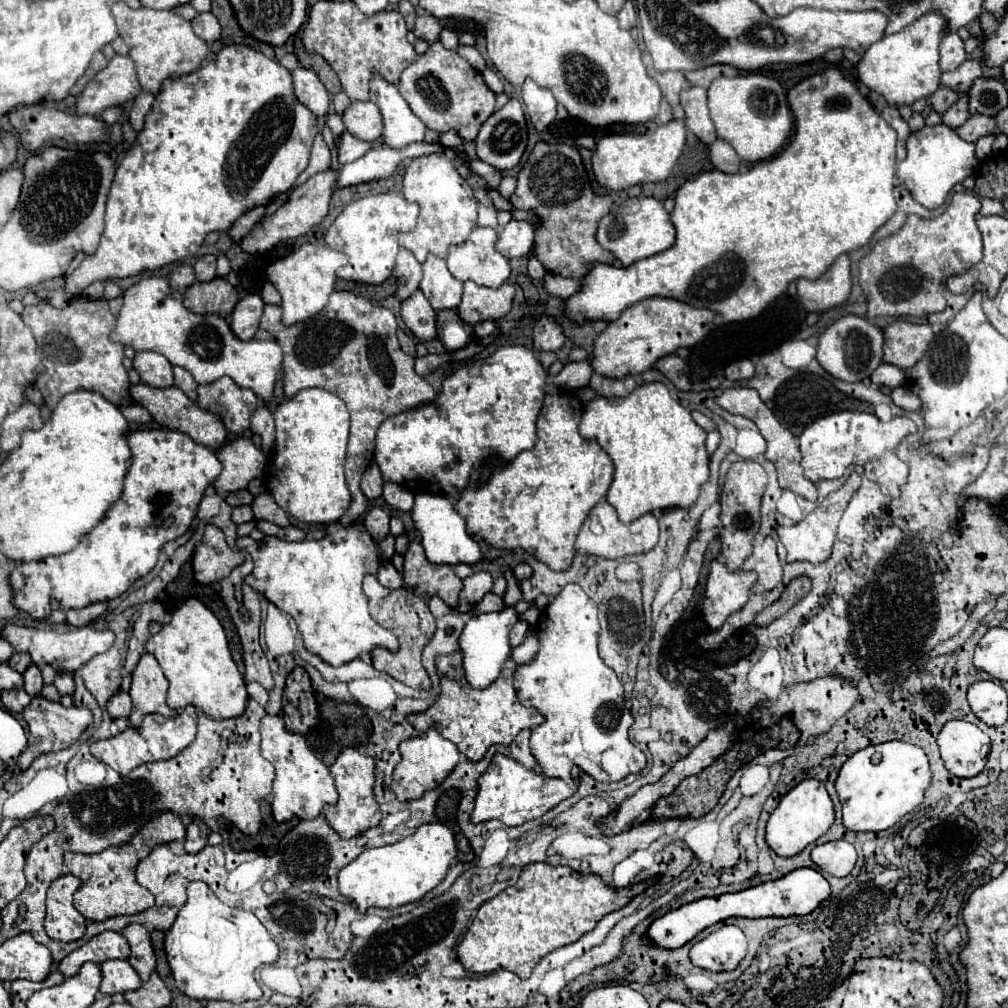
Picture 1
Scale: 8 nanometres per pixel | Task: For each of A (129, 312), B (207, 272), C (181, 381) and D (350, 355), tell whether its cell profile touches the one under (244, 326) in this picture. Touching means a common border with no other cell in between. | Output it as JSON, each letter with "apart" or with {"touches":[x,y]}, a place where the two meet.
{"A":{"touches":[236,335]},"B":"apart","C":"apart","D":{"touches":[260,316]}}

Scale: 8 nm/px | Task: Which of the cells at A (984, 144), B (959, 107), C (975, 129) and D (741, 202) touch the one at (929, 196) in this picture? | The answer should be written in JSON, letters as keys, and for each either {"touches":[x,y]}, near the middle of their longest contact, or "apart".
{"A":{"touches":[975,153]},"B":{"touches":[947,125]},"C":{"touches":[962,137]},"D":{"touches":[895,174]}}

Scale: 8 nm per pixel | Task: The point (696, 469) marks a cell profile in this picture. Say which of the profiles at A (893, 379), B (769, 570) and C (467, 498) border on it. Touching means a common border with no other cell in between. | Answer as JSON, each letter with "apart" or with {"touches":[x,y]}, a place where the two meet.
{"A":"apart","B":"apart","C":{"touches":[604,451]}}

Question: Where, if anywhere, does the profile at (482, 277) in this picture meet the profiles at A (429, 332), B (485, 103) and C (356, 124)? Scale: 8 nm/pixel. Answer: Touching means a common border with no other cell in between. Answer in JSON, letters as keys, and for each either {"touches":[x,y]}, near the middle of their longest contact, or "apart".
{"A":"apart","B":"apart","C":"apart"}

